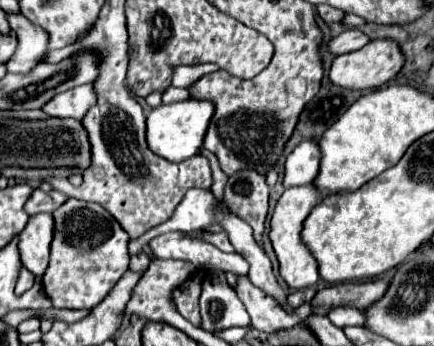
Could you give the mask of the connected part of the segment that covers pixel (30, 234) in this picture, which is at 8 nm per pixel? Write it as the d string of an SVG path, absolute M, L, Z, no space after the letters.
M38 213L30 217L24 231L18 235L18 251L22 265L38 277L44 275L48 267L52 229L54 229L52 213Z

